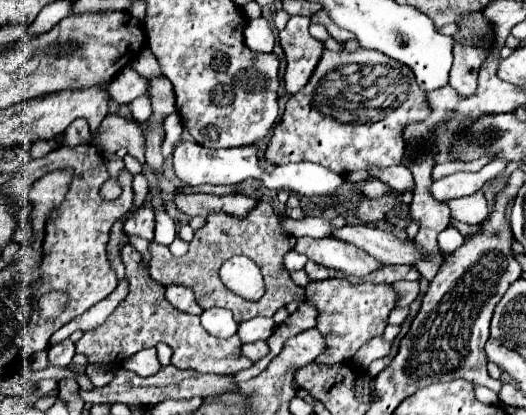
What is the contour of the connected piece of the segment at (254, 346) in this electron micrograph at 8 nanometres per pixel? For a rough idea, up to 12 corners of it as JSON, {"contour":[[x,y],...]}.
{"contour":[[266,341],[244,343],[240,353],[252,363],[268,355]]}

